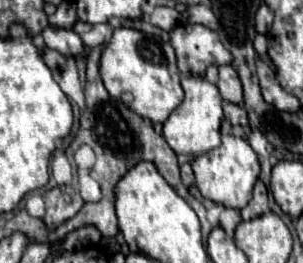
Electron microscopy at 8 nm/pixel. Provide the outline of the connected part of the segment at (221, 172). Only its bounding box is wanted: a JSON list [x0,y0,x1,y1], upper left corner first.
[193,135,261,209]

